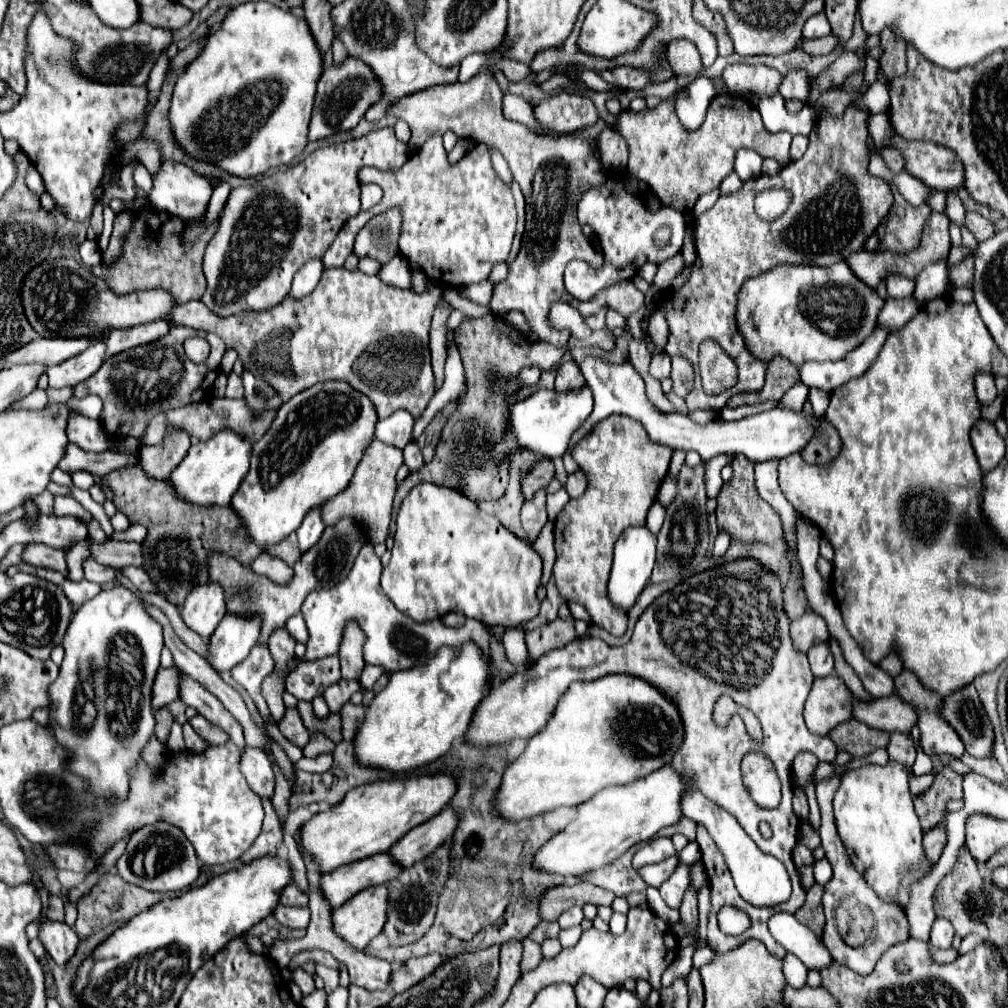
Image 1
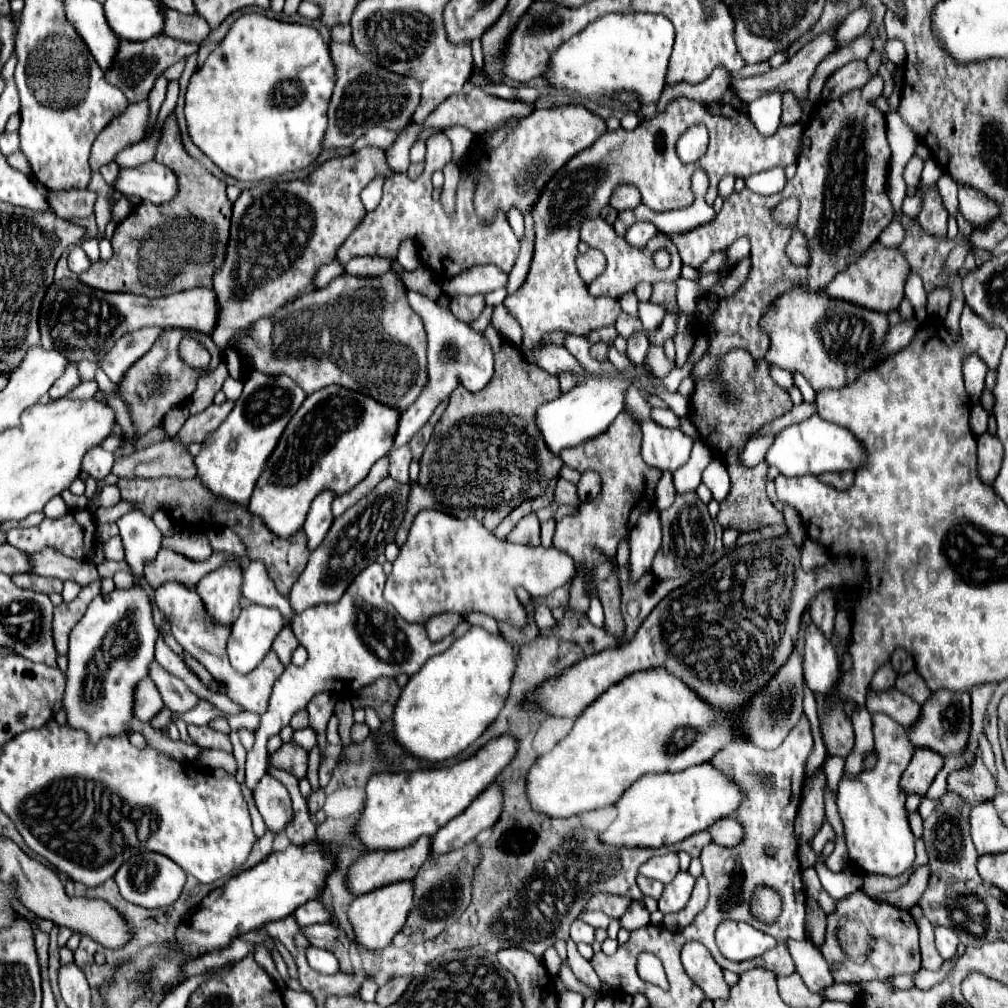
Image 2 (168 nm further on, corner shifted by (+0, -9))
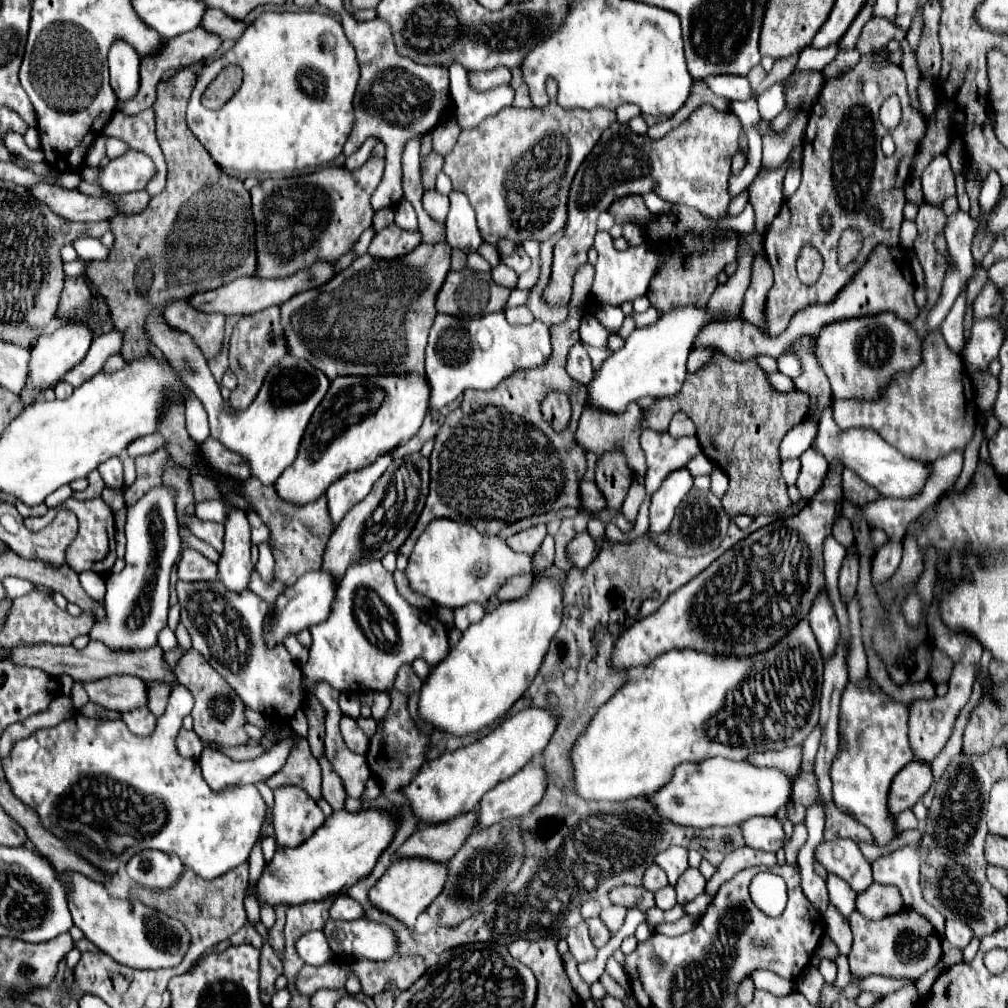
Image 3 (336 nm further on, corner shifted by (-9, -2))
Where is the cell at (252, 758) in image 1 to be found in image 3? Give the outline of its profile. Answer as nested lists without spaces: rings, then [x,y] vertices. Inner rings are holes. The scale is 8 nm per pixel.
[[[281,786],[273,790],[273,796],[273,826],[279,846],[299,846],[325,822],[325,814],[305,790]]]

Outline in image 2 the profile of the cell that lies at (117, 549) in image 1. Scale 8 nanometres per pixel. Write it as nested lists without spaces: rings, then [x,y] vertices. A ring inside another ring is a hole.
[[[160,549],[158,557],[154,563],[146,565],[144,579],[150,587],[160,587],[166,581],[176,581],[186,587],[196,587],[196,583],[210,571],[218,569],[228,561],[232,555],[228,553],[212,553],[210,559],[204,563],[200,561],[190,561],[188,557],[182,557],[180,553],[174,553],[170,549]]]

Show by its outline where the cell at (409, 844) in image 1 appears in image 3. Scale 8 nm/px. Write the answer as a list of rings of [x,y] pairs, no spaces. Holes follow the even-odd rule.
[[[537,760],[529,762],[529,766],[521,768],[517,774],[513,774],[513,778],[497,784],[493,790],[489,790],[481,802],[479,802],[479,810],[477,810],[477,828],[485,828],[503,820],[511,820],[511,818],[521,818],[525,814],[529,814],[529,810],[533,810],[545,790],[545,770],[541,768],[541,764]]]

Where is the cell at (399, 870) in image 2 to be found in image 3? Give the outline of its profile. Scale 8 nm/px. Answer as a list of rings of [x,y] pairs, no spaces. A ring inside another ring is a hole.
[[[477,810],[455,816],[451,822],[421,826],[397,850],[395,860],[425,858],[433,862],[447,862],[463,846],[467,836],[475,830],[475,824],[477,824]]]

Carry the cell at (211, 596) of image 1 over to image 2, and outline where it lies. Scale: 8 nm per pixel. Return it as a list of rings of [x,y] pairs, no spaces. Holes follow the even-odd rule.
[[[232,559],[208,573],[196,587],[214,621],[234,623],[242,601],[242,567]]]

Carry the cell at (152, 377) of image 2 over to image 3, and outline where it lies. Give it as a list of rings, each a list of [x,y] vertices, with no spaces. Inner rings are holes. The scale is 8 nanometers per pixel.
[[[177,300],[165,310],[163,316],[169,326],[173,326],[175,330],[185,330],[189,336],[193,336],[207,360],[215,358],[221,352],[225,326],[223,314],[205,314],[191,308],[187,300]]]

